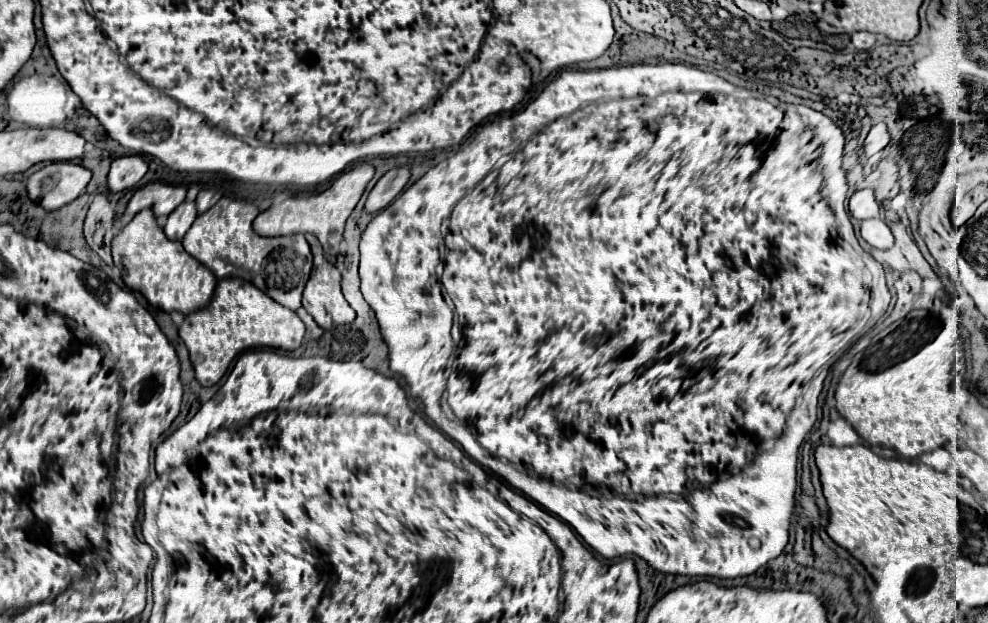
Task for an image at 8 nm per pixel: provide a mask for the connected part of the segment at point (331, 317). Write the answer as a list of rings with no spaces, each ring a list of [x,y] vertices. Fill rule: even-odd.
[[[306,235],[306,241],[310,243],[310,249],[312,249],[312,255],[314,255],[314,267],[312,267],[312,275],[310,275],[310,281],[304,289],[304,297],[302,297],[302,307],[314,317],[314,321],[322,327],[322,329],[334,329],[336,325],[342,325],[342,323],[352,323],[356,319],[356,313],[354,309],[348,305],[348,301],[344,299],[342,295],[342,287],[340,287],[340,271],[328,263],[324,259],[324,253],[322,253],[322,245],[320,241],[314,237],[314,235]]]

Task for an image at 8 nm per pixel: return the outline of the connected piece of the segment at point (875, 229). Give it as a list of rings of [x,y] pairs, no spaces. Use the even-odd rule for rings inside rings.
[[[868,219],[860,227],[860,235],[866,243],[878,249],[890,249],[894,245],[894,235],[882,219]]]

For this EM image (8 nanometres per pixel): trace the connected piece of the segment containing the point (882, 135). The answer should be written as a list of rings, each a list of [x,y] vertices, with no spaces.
[[[876,123],[876,125],[870,129],[870,133],[868,133],[866,141],[864,141],[864,153],[866,153],[866,157],[882,151],[882,149],[888,145],[888,141],[890,141],[888,127],[886,127],[884,123]]]

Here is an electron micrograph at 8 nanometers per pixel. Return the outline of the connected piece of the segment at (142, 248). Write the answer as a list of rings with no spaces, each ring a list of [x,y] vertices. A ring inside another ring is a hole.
[[[150,209],[140,211],[114,239],[112,239],[114,265],[122,267],[124,283],[140,291],[148,303],[162,311],[180,311],[184,315],[204,309],[216,289],[218,279],[214,273],[194,259],[180,241],[170,241]]]

